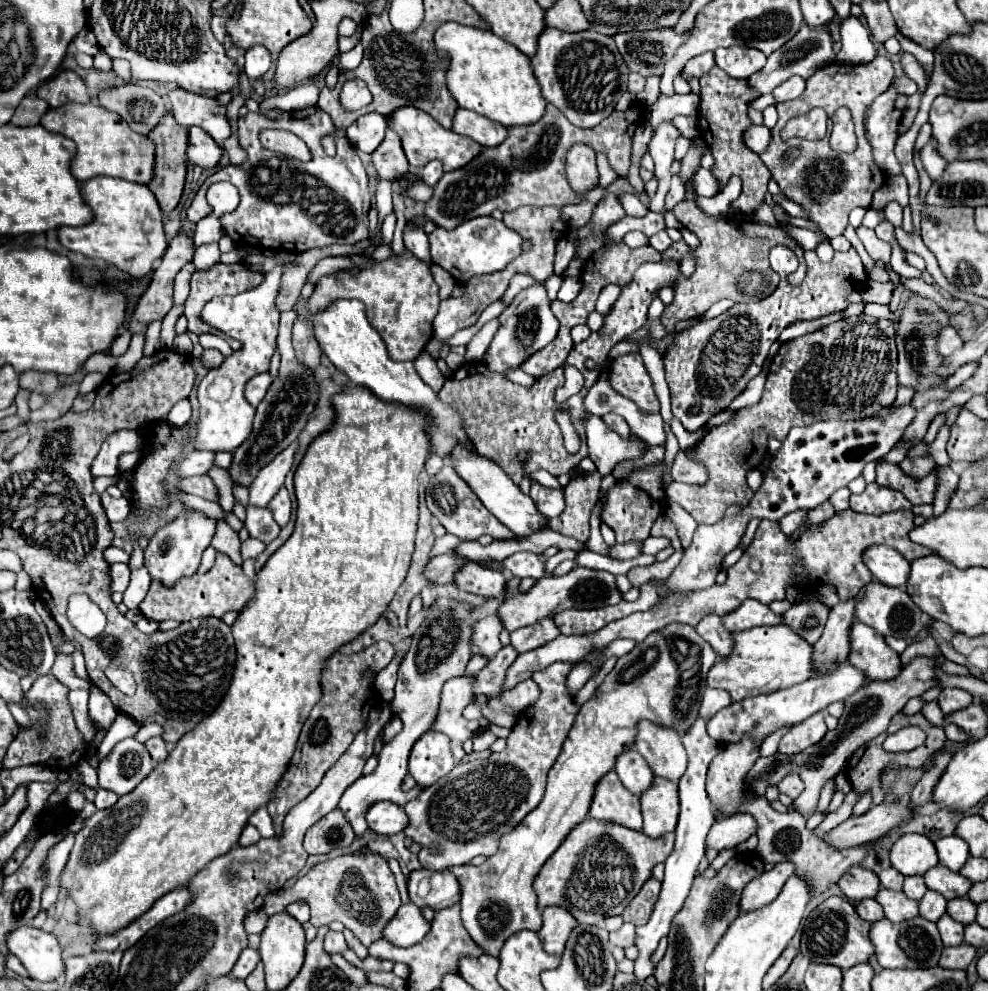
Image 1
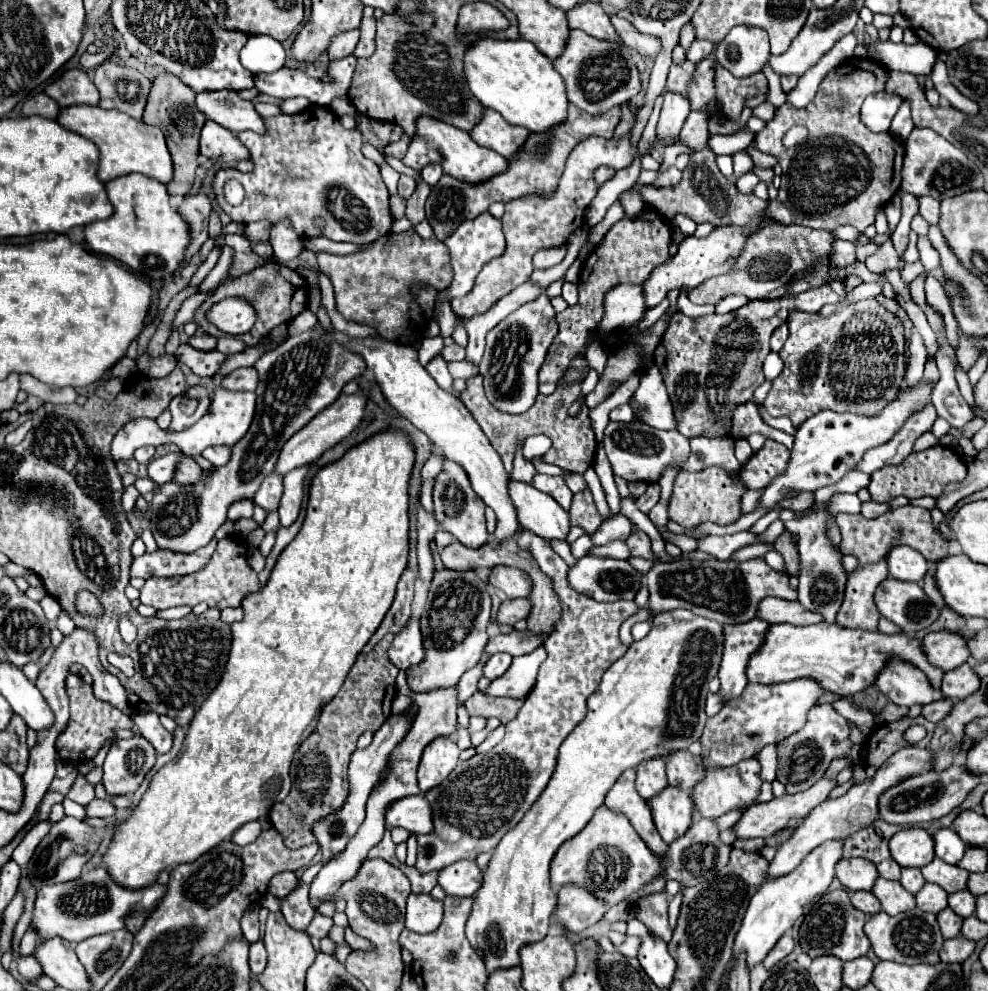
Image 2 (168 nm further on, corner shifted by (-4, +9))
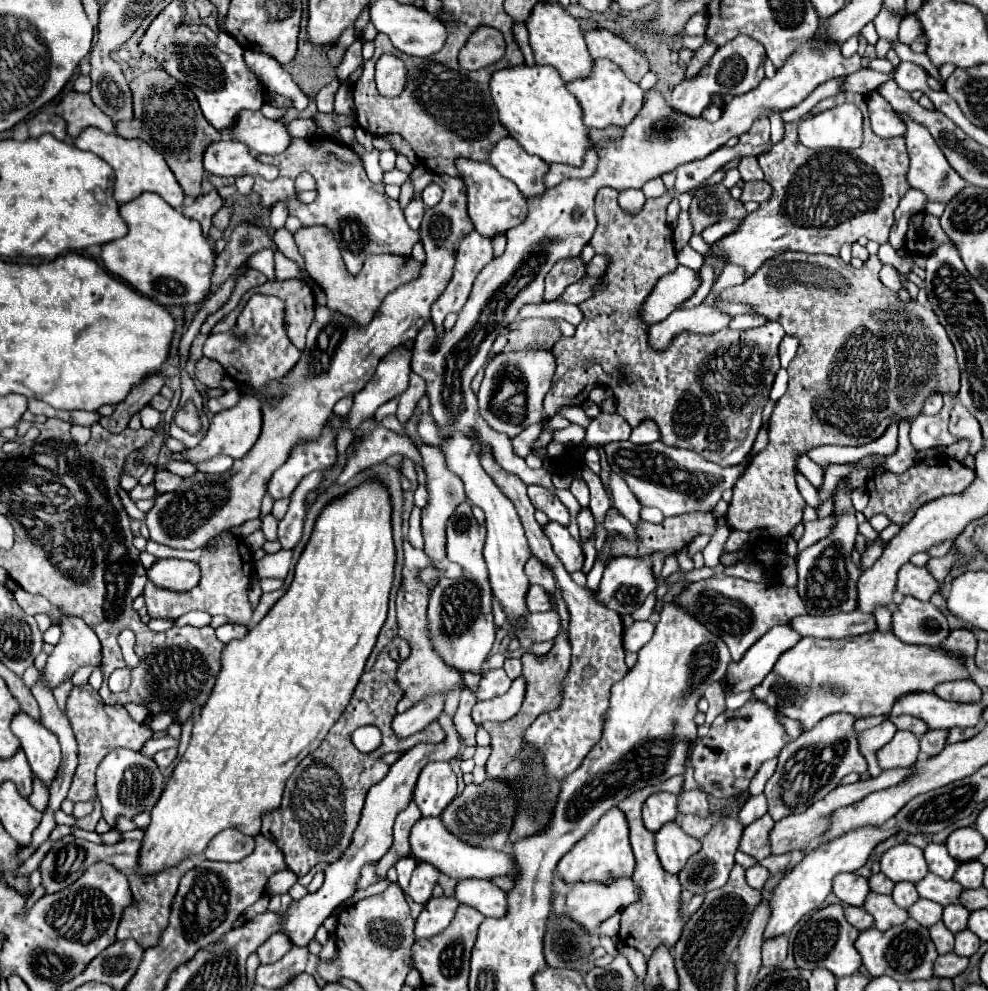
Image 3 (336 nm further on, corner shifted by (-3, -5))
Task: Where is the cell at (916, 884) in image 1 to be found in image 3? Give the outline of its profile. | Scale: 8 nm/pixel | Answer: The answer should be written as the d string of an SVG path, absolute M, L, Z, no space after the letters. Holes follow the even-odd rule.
M897 882L895 884L895 890L893 890L893 900L901 908L913 906L919 900L919 894L915 890L915 884L911 884L911 882Z

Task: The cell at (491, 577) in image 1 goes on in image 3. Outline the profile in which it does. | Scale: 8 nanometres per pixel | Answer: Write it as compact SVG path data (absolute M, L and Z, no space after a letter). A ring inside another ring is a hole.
M529 586L525 602L527 602L529 612L547 612L547 610L551 610L549 596L545 596L545 590L541 586Z

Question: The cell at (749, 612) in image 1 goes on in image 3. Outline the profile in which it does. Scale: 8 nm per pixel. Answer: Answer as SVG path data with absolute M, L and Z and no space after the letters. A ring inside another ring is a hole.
M857 610L847 614L835 614L835 616L797 616L789 622L789 628L793 628L801 636L815 636L815 638L847 638L865 634L877 628L875 620L871 616L865 616Z

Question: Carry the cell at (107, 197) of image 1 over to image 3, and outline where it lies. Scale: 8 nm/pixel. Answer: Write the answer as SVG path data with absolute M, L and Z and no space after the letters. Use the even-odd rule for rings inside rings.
M143 192L135 200L127 202L127 204L121 204L119 212L121 212L121 218L127 222L129 232L119 240L113 240L113 242L107 242L107 244L101 246L103 266L111 274L115 274L117 278L131 284L137 292L149 296L151 300L155 300L163 306L173 306L173 304L175 306L185 306L185 304L191 304L191 302L199 302L209 292L209 278L211 278L213 264L215 264L215 254L213 254L207 238L203 236L199 222L183 216L181 212L171 208L165 200L161 200L161 196L151 194L151 192ZM171 282L177 282L183 288L183 292L177 294L171 288Z

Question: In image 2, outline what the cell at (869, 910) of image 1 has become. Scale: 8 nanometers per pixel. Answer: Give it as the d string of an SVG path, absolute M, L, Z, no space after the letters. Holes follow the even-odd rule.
M850 892L850 900L856 910L860 910L868 916L880 912L880 902L872 892Z

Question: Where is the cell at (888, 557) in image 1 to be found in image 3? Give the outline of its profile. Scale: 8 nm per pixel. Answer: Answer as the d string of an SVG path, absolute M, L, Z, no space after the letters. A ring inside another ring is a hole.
M907 562L897 574L897 590L903 596L913 596L925 602L939 590L939 584L933 582L933 576L925 566L913 566Z

